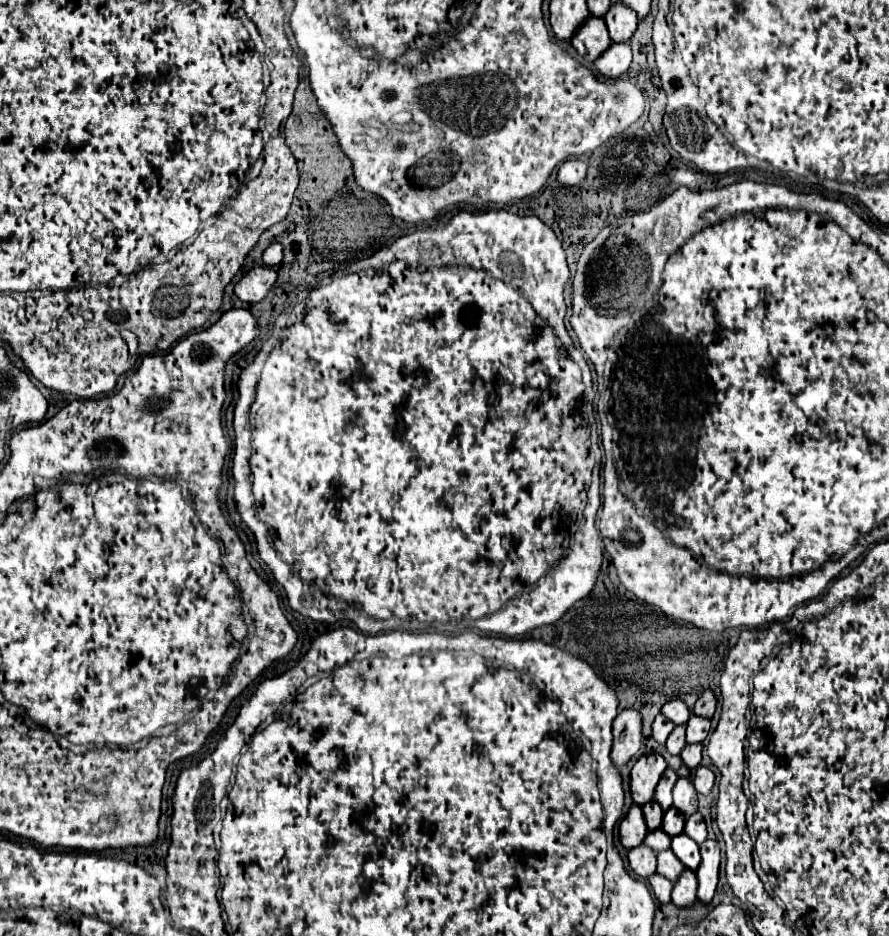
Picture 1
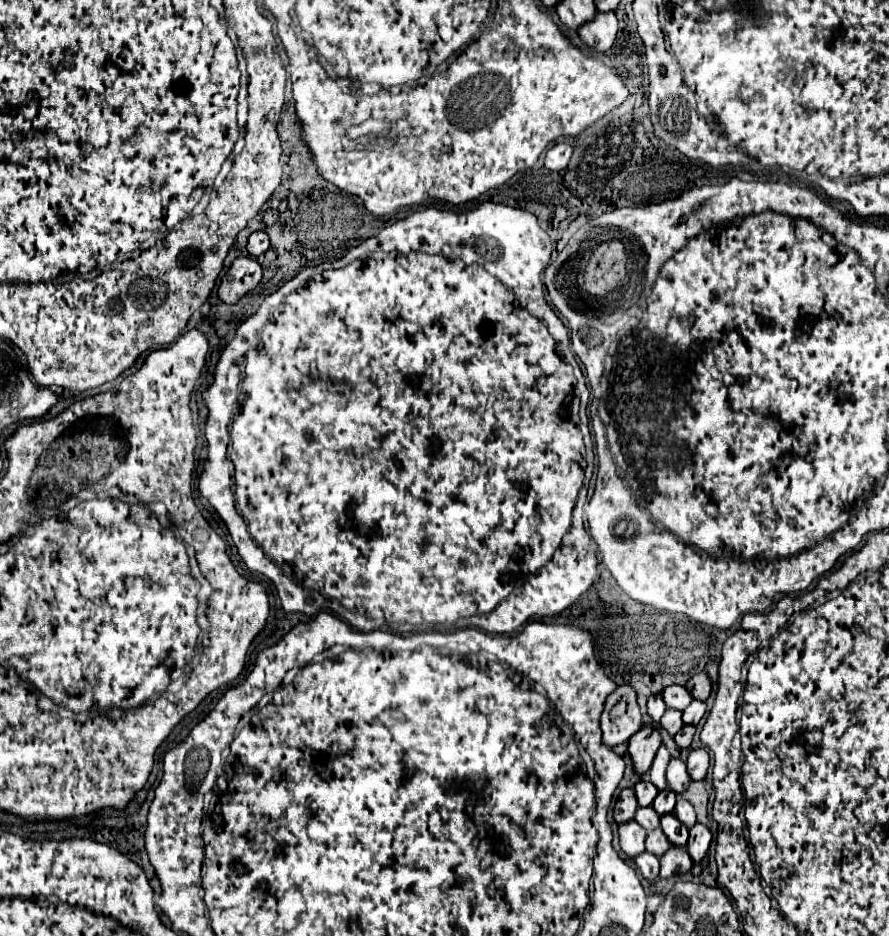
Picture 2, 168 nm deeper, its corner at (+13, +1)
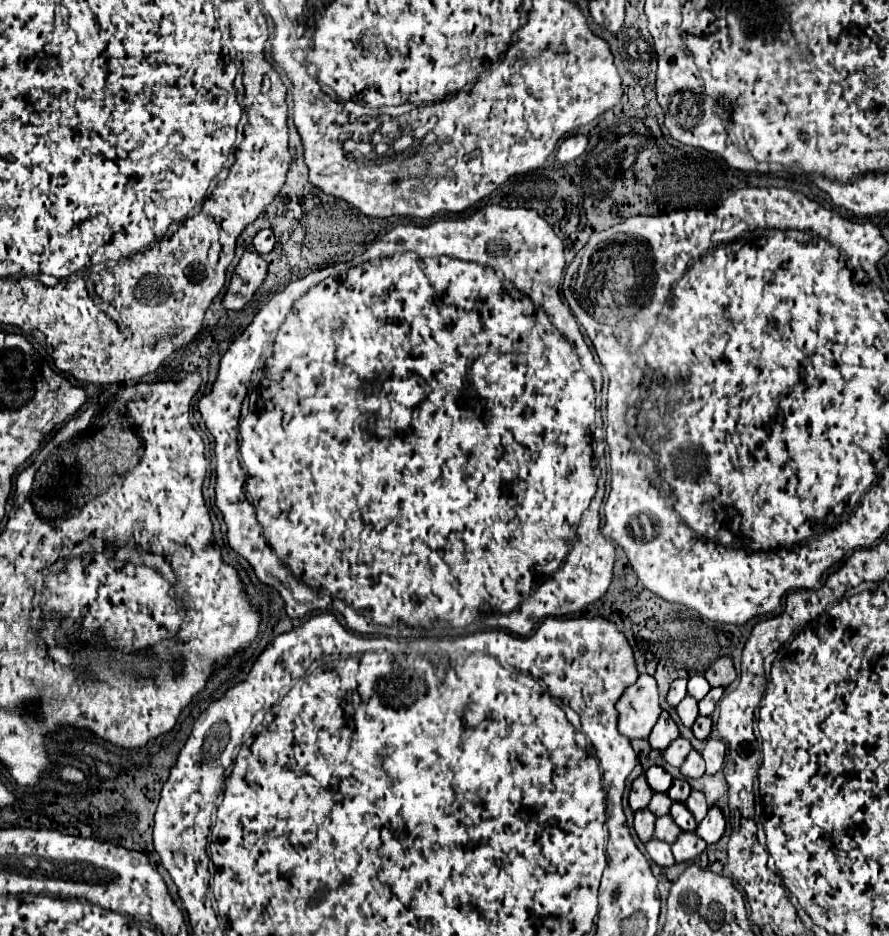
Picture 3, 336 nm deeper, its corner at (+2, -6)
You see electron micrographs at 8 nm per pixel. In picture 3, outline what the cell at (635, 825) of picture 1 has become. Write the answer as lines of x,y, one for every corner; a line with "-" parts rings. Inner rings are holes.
640,774
640,776
632,782
632,790
630,790
630,798
628,798
632,810
646,808
648,802
650,802
650,796
652,796
652,788
650,788
650,784
646,782
646,776

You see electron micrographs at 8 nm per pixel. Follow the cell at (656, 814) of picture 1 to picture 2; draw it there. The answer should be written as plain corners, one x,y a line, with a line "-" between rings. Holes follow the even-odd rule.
639,781
635,785
635,797
637,797
639,807
649,807
653,803
655,795
657,795
657,789
653,785
649,785
649,781

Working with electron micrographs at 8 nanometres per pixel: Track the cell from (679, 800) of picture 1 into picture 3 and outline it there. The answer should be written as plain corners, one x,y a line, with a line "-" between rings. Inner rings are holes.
692,750
692,752
686,756
684,764
680,766
680,772
682,772
686,778
700,778
700,776
704,774
704,758
702,758
702,754
696,752
696,750

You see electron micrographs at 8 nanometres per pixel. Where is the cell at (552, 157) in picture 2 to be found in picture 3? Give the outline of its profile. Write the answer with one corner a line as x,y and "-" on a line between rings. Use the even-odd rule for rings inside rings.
584,134
568,136
568,138
560,144
560,148
558,148
558,152
556,152
556,158
558,158
558,162
570,162
570,160
578,158
578,156
586,150
586,146
588,146
588,138
586,138

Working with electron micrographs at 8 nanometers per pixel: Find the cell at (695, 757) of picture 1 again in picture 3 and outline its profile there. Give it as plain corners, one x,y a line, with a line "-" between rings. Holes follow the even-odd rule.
698,716
694,726
692,726
692,730
694,730
696,738
706,740
710,736
710,730
712,730
712,718
710,716

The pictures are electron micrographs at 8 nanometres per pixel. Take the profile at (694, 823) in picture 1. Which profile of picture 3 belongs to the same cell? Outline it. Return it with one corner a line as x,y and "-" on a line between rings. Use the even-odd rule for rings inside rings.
692,790
690,792
690,796
686,800
686,806
694,814
696,822
700,822
706,816
706,812
708,812
708,802
706,802
706,798
704,798
704,794
700,790

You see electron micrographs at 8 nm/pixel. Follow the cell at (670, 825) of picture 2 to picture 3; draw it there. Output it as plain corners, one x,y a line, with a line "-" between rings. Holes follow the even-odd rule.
674,802
672,808
670,808
670,814
672,814
674,822
676,822
684,832
690,832
690,830
696,828
696,820
694,820
694,816
690,814
690,810
686,808
686,804

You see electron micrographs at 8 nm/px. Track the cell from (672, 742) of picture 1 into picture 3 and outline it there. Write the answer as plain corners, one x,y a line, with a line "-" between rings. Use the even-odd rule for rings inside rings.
686,696
680,704
678,704
678,716
682,718
684,726
692,726
696,716
698,716
698,700
692,696

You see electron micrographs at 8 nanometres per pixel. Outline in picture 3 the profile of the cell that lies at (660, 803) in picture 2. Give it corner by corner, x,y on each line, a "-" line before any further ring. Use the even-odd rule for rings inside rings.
676,778
674,782
672,782
672,786
670,786
670,796
672,796
672,800
674,802
684,802
686,800
686,796
690,794
690,784
686,782
686,780
682,780
682,778

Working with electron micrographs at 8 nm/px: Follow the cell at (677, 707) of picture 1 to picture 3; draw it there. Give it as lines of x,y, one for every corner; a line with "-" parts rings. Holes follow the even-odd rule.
694,674
688,680
688,696
694,696
696,700
702,700
708,694
708,690
710,690
710,684
702,674

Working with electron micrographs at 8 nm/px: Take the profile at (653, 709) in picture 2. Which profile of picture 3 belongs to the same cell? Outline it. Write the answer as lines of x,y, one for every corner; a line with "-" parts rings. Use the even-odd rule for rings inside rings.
676,678
672,684
670,684
670,690
668,690
668,704
670,706
678,706
680,700
686,696
686,678

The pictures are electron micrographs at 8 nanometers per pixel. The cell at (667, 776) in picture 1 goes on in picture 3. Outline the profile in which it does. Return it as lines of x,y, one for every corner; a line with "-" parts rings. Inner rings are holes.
678,736
666,750
664,750
664,758
670,766
680,766
682,760
686,760
688,752
692,750
690,740
686,740
684,736

